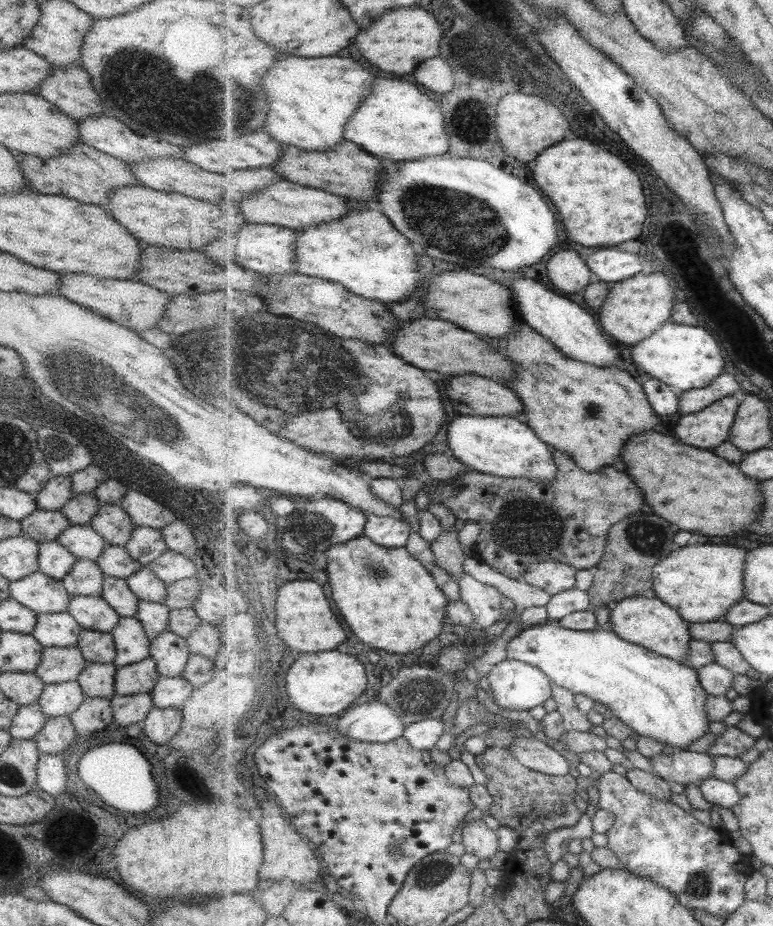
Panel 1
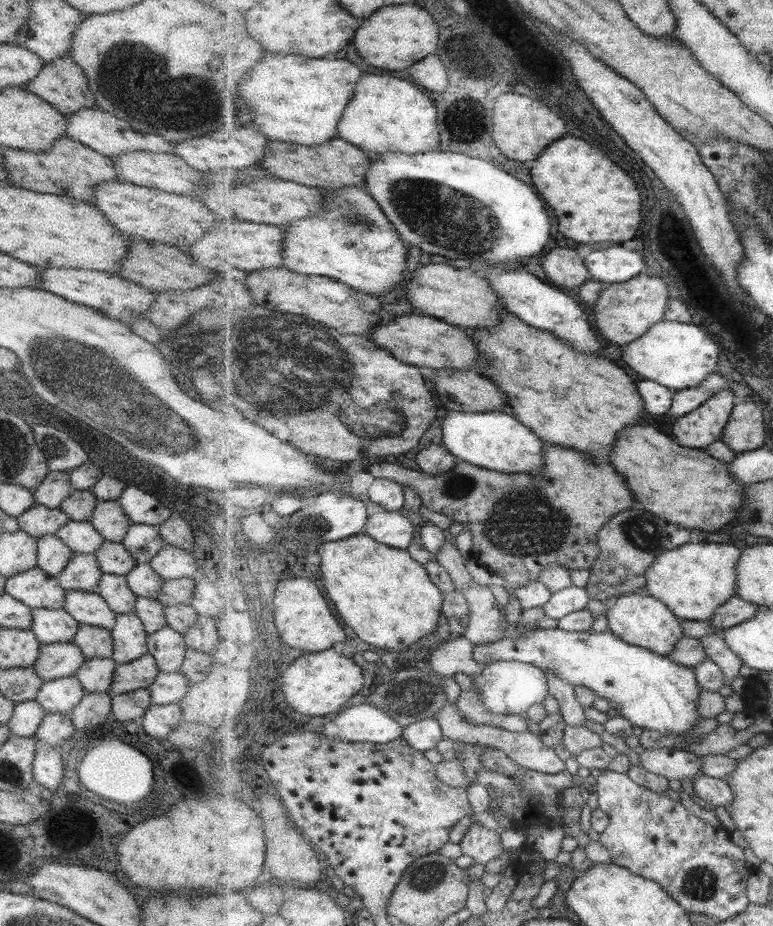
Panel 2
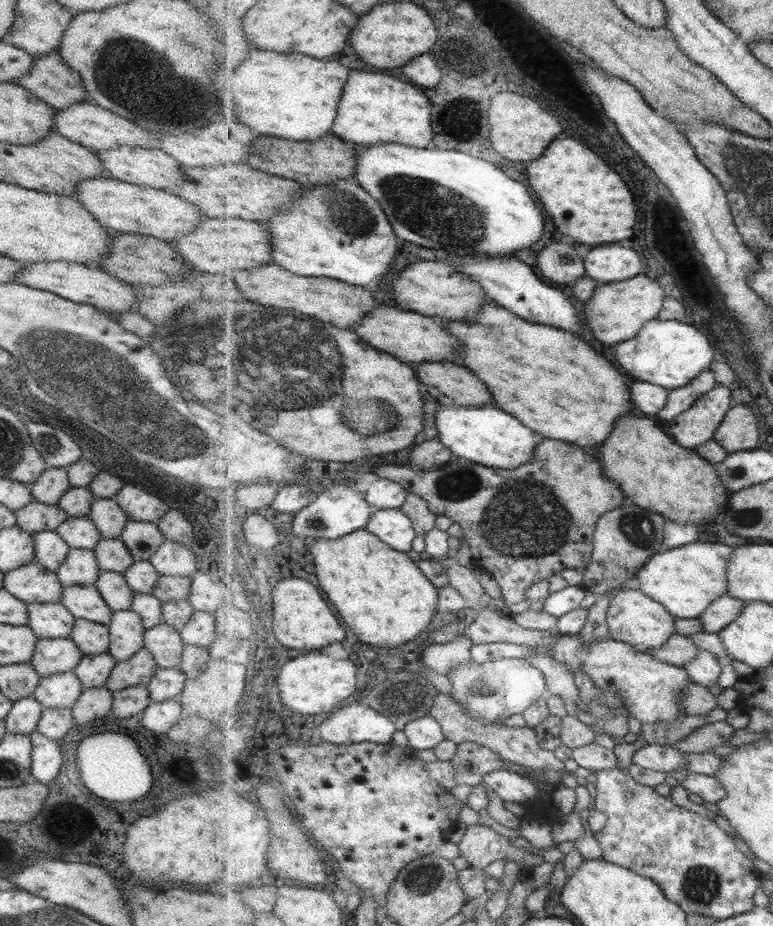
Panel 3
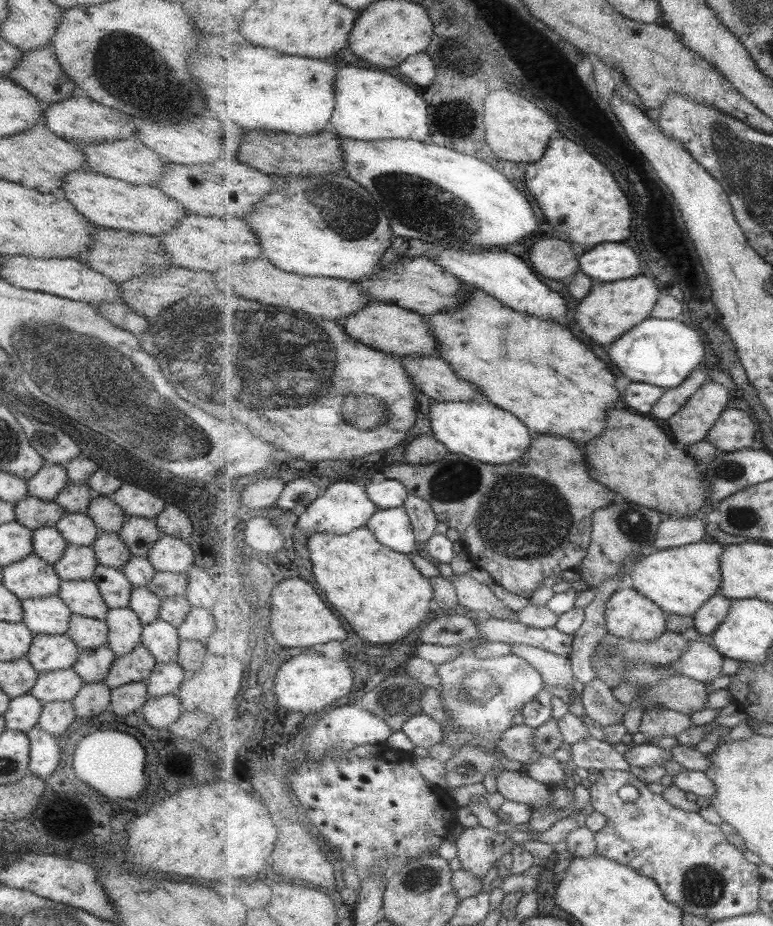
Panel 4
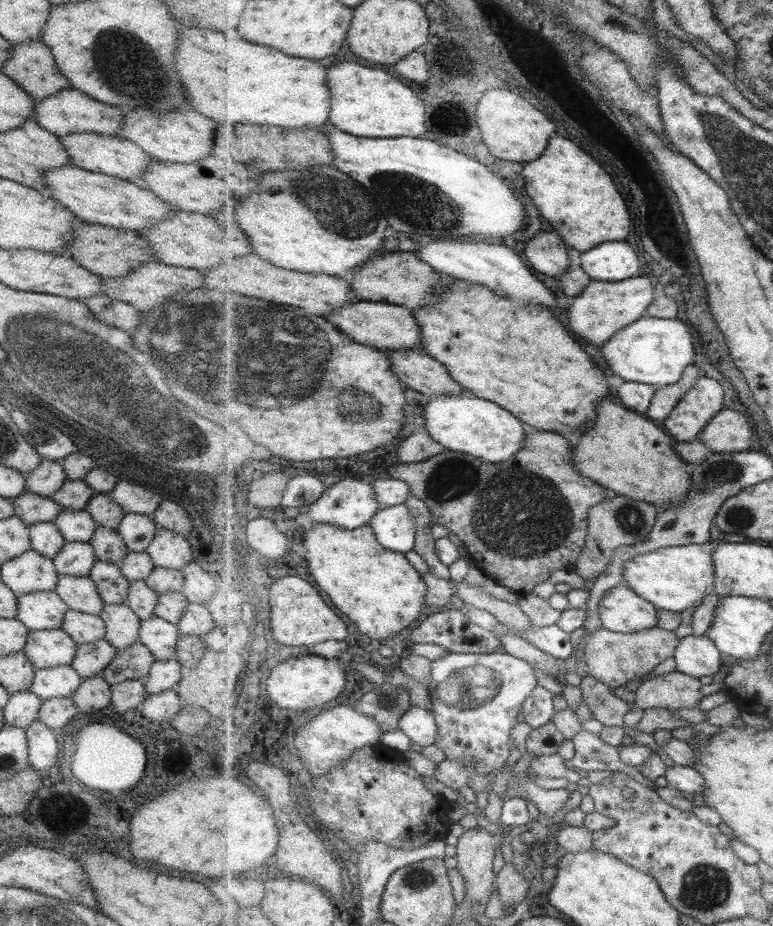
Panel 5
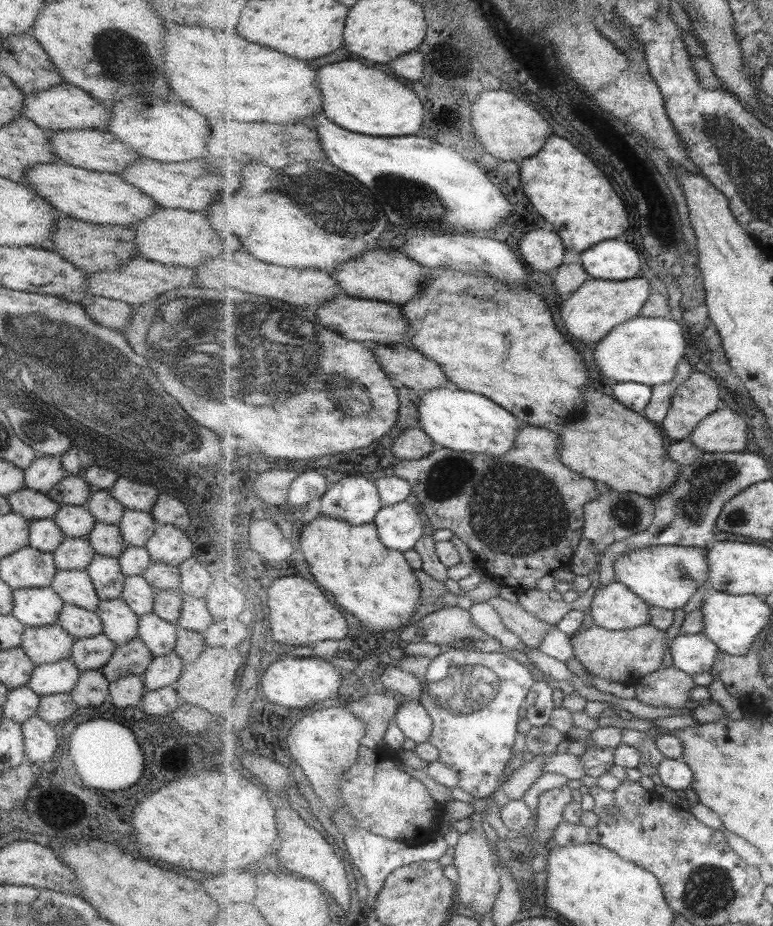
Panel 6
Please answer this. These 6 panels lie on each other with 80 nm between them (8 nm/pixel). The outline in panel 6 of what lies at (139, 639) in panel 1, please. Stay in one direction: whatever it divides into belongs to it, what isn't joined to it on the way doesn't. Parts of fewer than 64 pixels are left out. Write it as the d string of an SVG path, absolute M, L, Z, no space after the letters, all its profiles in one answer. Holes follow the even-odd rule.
M121 598L99 601L94 614L103 625L104 636L116 646L137 637L138 617Z

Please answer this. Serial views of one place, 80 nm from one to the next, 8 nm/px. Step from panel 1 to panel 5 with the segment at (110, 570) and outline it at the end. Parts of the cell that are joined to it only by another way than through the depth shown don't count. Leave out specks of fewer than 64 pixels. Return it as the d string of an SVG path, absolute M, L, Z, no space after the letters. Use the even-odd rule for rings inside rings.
M98 525L88 543L92 546L95 558L105 562L118 564L129 551L116 529Z

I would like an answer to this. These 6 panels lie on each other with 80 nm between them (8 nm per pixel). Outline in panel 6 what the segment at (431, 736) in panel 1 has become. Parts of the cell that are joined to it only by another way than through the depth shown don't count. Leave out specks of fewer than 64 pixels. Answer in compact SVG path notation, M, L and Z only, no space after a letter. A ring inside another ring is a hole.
M405 699L398 710L396 720L398 728L415 744L429 743L434 730L434 720L421 701Z

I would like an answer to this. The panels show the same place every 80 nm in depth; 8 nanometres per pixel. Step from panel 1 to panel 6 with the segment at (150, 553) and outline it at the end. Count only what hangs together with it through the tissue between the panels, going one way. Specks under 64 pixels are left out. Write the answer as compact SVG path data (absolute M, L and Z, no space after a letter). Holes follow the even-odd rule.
M124 509L118 526L126 546L144 546L157 523L149 512Z

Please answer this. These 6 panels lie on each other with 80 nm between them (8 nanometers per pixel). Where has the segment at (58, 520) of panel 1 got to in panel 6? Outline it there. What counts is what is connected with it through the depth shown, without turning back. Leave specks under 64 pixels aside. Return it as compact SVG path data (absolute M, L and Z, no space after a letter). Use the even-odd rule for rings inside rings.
M27 487L20 488L5 498L10 504L10 510L28 521L39 518L53 519L60 507L58 502L51 500L46 494L35 492Z

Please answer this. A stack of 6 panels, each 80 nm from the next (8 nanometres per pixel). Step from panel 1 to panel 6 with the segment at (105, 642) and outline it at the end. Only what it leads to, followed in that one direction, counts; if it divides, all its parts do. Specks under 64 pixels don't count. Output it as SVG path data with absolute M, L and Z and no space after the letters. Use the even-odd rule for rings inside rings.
M69 604L61 606L57 624L74 640L96 636L103 630L103 625L94 612Z

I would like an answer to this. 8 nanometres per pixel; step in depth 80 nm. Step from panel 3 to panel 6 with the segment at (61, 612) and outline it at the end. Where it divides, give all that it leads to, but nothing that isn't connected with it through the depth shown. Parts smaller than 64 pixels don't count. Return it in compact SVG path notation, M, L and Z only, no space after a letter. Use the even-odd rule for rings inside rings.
M51 587L15 589L11 592L11 600L13 600L11 615L26 627L57 624L57 616L64 604Z

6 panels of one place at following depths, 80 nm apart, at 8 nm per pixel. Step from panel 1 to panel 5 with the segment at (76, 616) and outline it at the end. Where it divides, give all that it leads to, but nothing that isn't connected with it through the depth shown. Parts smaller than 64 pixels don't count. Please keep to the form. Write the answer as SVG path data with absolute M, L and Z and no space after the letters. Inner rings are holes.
M58 575L54 592L71 610L99 615L103 603L93 580L85 576Z

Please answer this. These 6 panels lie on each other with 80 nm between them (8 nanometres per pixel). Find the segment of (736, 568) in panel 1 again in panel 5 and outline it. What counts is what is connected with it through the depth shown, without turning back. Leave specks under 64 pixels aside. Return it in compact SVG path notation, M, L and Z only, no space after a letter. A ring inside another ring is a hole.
M712 542L661 548L627 561L623 576L635 593L657 609L680 614L703 601L709 586L714 587L716 549Z

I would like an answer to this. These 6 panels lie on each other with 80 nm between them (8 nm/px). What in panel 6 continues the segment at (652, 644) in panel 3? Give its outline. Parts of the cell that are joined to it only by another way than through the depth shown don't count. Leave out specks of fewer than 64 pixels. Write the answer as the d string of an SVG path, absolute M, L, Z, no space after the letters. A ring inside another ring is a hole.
M615 582L596 592L590 614L596 626L627 631L651 623L650 606L625 584Z

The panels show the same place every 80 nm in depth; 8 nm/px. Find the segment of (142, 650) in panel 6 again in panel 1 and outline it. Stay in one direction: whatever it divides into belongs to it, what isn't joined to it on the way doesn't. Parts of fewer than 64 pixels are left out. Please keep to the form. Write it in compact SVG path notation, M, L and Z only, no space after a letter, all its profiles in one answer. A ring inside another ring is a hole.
M151 657L144 658L133 664L116 667L114 676L115 695L150 693L158 677L155 661Z

